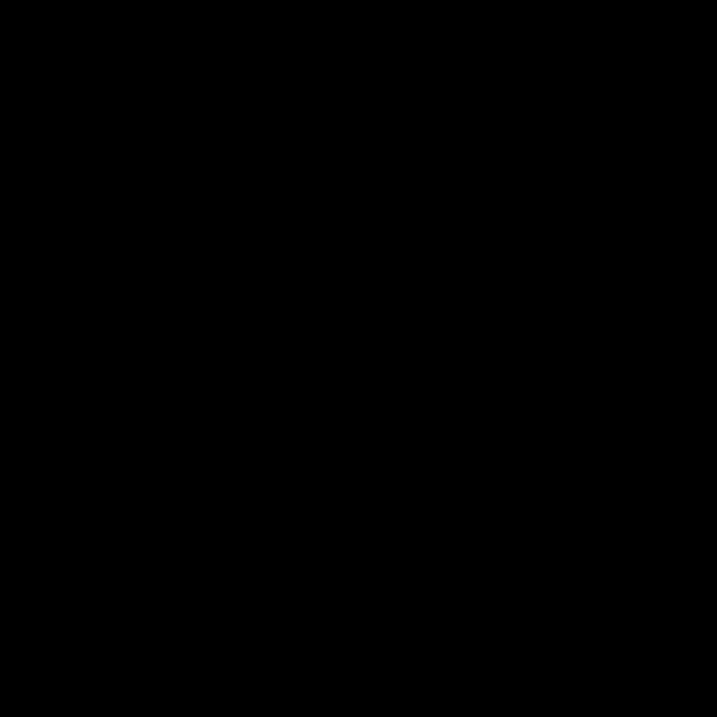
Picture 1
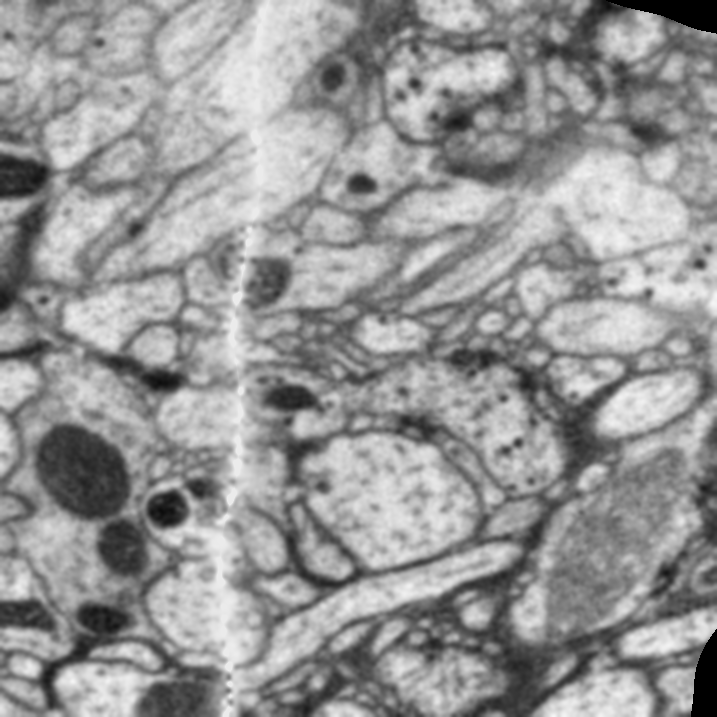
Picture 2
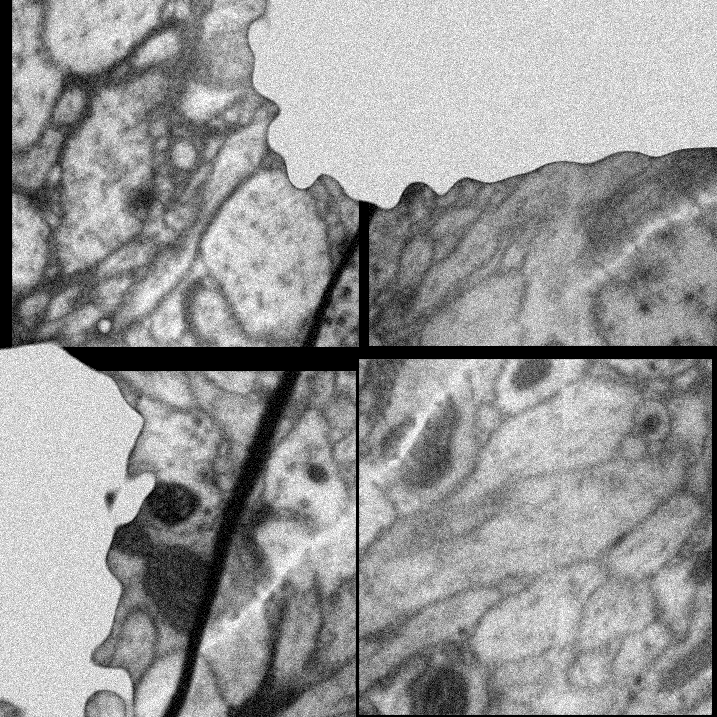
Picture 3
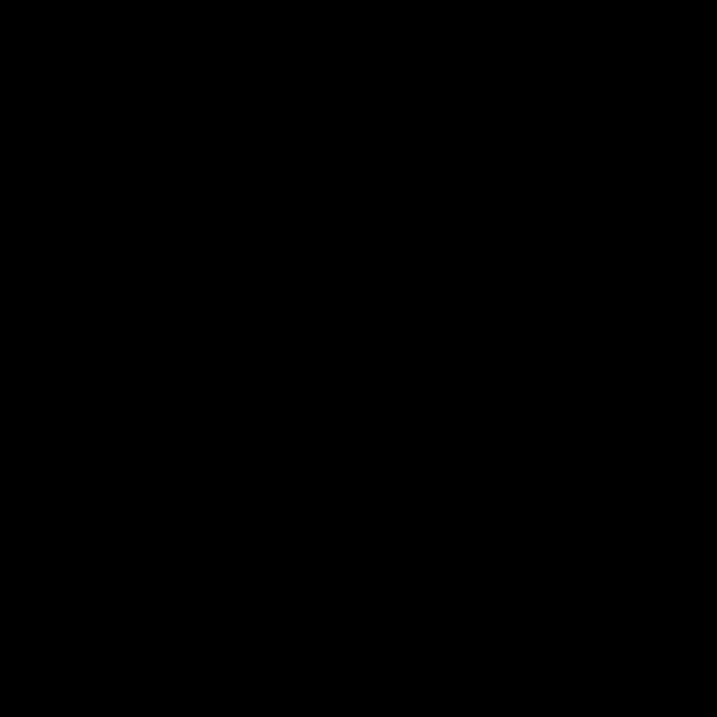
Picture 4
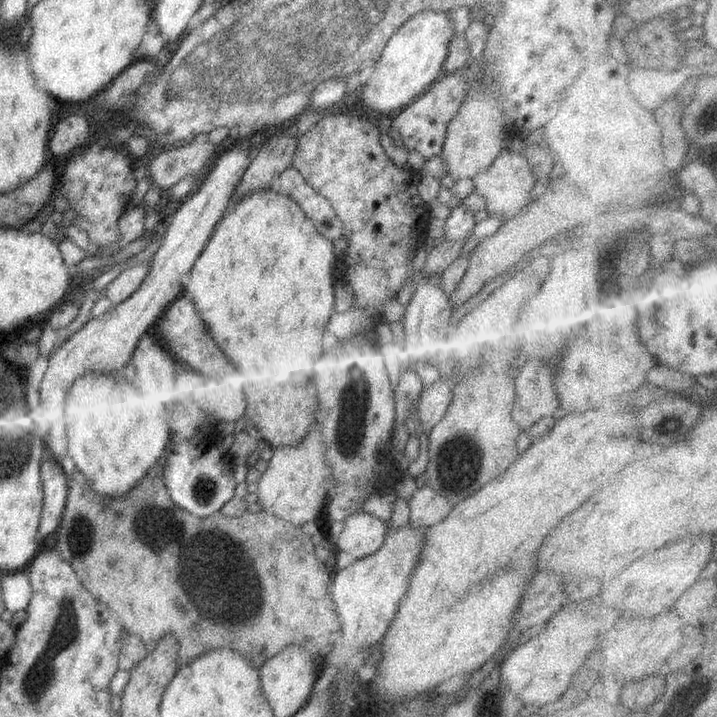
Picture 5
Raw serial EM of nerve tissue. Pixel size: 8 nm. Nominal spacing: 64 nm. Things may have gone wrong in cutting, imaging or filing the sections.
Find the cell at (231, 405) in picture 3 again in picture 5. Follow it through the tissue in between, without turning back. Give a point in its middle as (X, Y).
(283, 411)

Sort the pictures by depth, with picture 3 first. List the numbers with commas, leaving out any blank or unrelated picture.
3, 2, 5

